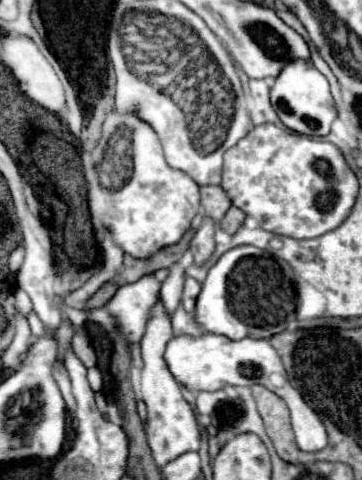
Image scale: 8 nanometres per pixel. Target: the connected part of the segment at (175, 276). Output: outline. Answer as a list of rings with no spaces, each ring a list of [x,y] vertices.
[[[171,267],[167,279],[161,283],[161,299],[165,303],[165,309],[169,315],[175,313],[179,301],[181,301],[181,293],[183,293],[183,283],[185,283],[185,273],[179,267]]]

